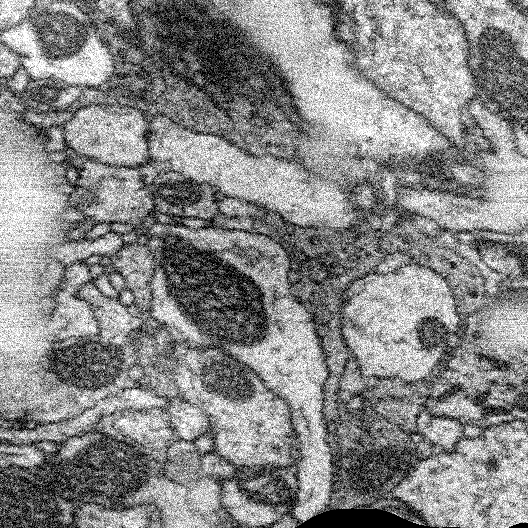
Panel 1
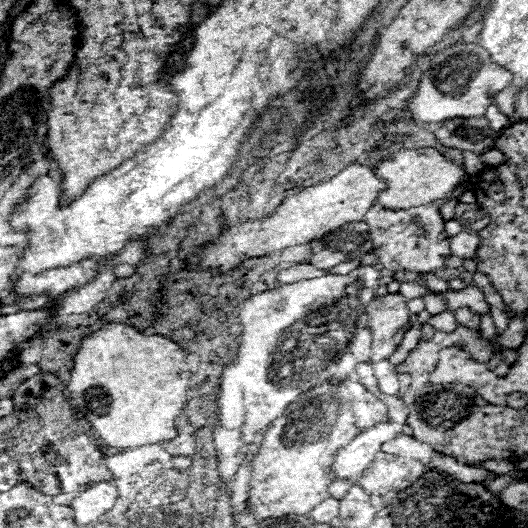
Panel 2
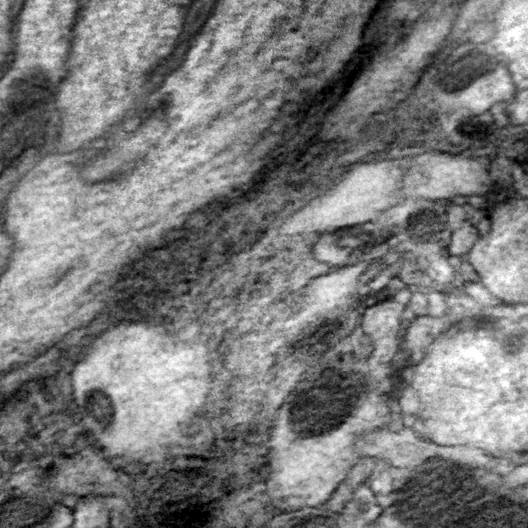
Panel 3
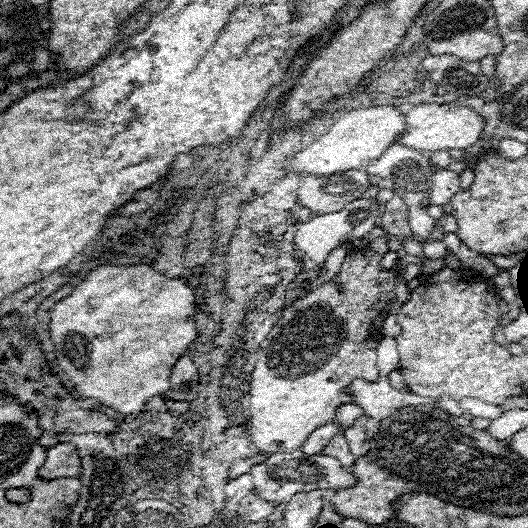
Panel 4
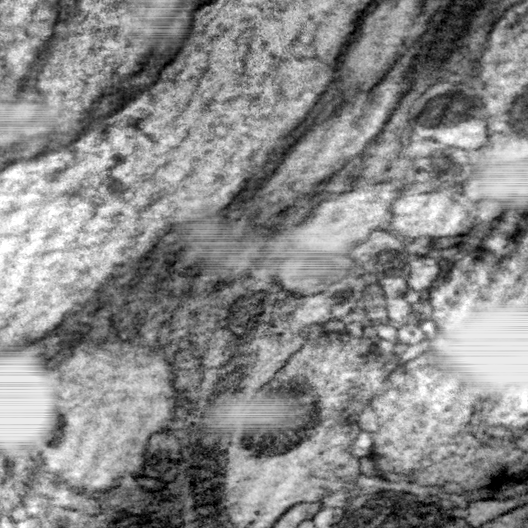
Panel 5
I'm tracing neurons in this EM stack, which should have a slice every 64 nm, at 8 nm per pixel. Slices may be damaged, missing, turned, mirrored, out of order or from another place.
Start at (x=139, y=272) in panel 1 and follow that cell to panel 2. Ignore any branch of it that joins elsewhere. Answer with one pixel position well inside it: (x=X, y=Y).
(x=386, y=314)

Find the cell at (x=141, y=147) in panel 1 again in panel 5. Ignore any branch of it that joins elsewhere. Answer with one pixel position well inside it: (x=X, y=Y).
(x=447, y=214)

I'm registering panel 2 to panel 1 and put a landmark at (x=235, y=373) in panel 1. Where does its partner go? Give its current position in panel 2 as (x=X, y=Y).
(x=294, y=425)

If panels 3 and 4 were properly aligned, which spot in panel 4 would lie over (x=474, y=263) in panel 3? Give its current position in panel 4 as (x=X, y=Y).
(x=455, y=215)

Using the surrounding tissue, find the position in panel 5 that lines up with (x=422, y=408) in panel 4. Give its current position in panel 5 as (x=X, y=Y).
(x=391, y=495)

